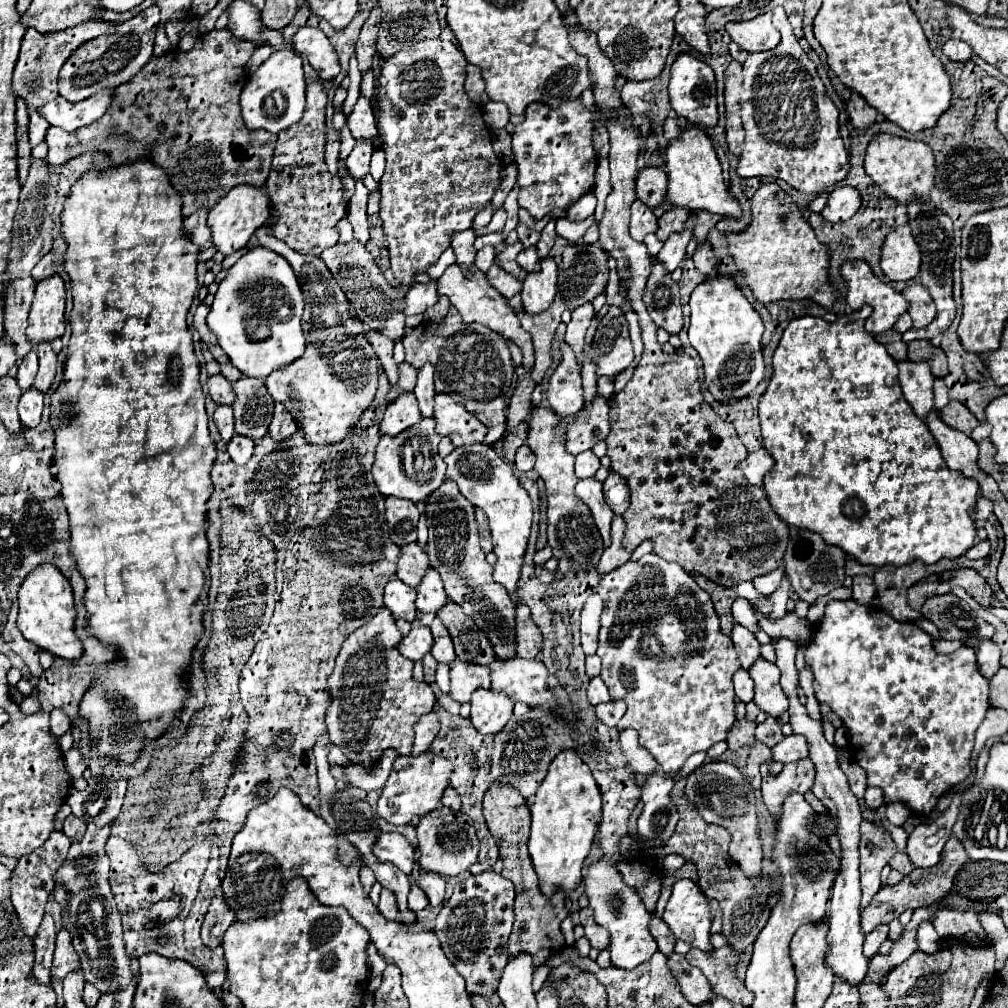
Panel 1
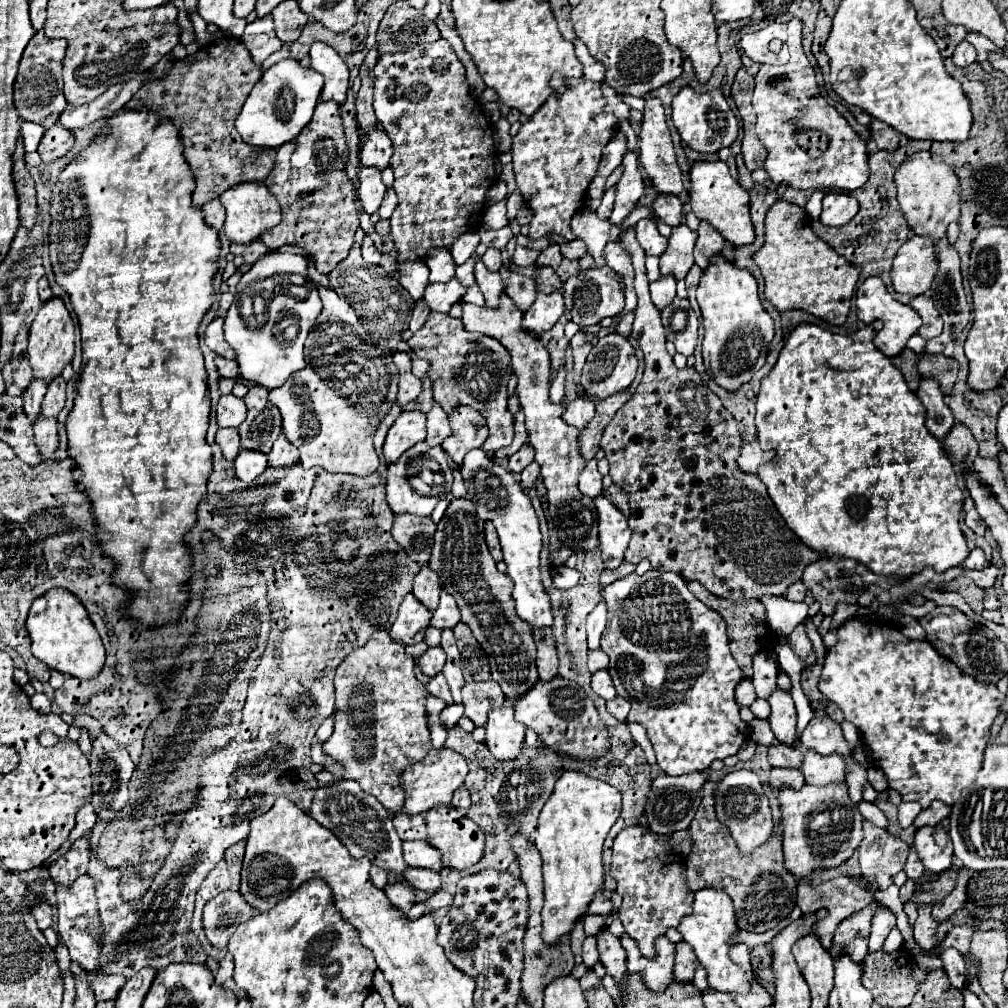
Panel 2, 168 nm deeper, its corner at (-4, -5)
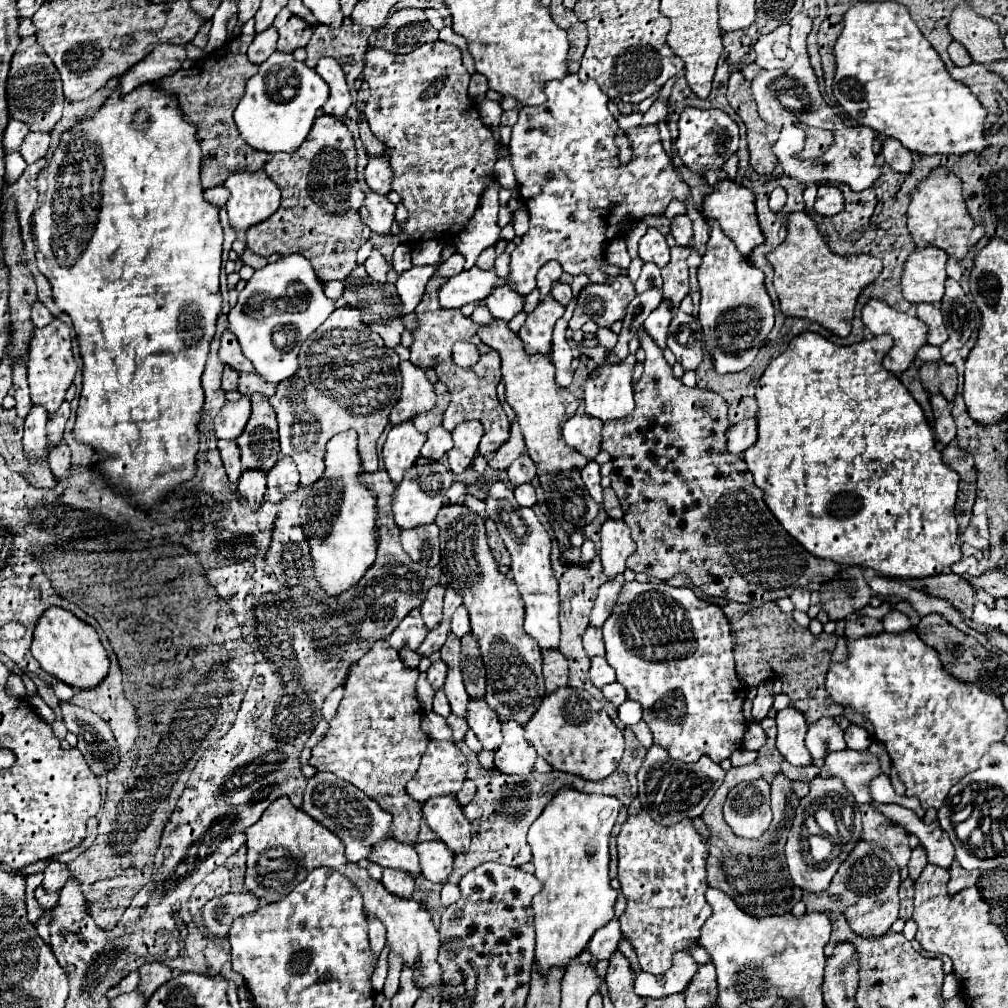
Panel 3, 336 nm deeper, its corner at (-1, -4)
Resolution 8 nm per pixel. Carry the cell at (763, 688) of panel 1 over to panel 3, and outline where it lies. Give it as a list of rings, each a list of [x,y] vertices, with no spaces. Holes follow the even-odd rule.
[[[787,707],[777,713],[777,749],[791,765],[809,765],[811,755],[803,743],[807,723],[801,711]]]

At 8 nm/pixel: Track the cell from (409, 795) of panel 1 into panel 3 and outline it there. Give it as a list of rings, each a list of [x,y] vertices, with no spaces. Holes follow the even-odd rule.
[[[431,741],[423,753],[417,775],[407,783],[407,793],[419,803],[433,795],[453,795],[467,775],[467,759],[453,741]]]

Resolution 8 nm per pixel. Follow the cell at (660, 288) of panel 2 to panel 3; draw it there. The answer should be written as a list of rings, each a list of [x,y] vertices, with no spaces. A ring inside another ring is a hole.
[[[663,299],[659,303],[659,307],[645,319],[643,327],[647,329],[647,333],[655,339],[655,343],[663,349],[667,343],[667,327],[669,327],[669,321],[673,317],[673,311],[671,311],[671,303],[667,303],[667,299]]]

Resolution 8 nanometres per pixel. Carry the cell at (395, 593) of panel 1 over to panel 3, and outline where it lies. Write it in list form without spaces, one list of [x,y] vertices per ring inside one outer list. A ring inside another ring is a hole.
[[[419,609],[411,611],[399,625],[397,629],[389,635],[389,645],[395,649],[395,651],[401,651],[403,647],[409,647],[409,649],[419,649],[419,645],[423,643],[425,635],[427,635],[427,625],[423,623],[421,619],[421,613]]]

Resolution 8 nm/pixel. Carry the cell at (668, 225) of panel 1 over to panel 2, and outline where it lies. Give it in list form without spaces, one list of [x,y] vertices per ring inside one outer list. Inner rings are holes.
[[[686,224],[674,228],[668,240],[668,250],[660,256],[662,276],[672,274],[676,280],[686,278],[686,274],[694,266],[694,256],[692,256],[694,244],[696,244],[696,234]]]

